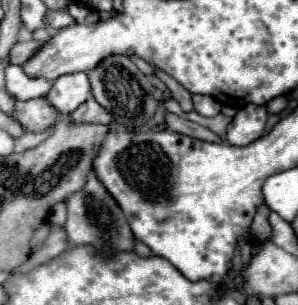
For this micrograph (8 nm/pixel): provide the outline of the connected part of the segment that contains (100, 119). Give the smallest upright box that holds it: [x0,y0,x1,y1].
[71,99,113,125]

